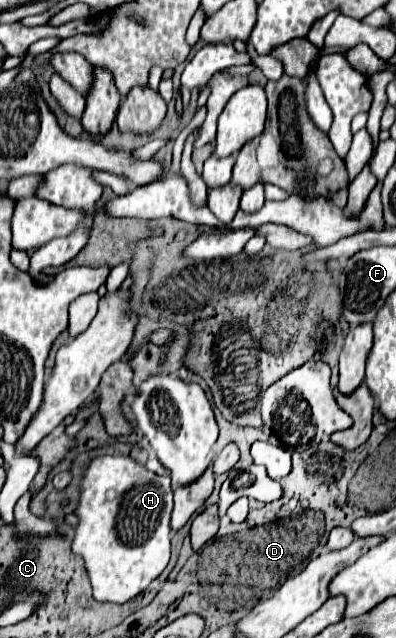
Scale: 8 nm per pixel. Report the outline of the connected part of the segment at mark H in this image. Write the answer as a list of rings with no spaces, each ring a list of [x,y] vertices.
[[[96,455],[84,465],[80,479],[80,503],[76,507],[78,525],[74,527],[72,553],[84,559],[90,575],[94,597],[110,603],[126,603],[142,593],[154,581],[170,559],[170,515],[172,515],[172,485],[168,475],[156,475],[144,463],[130,455]]]

